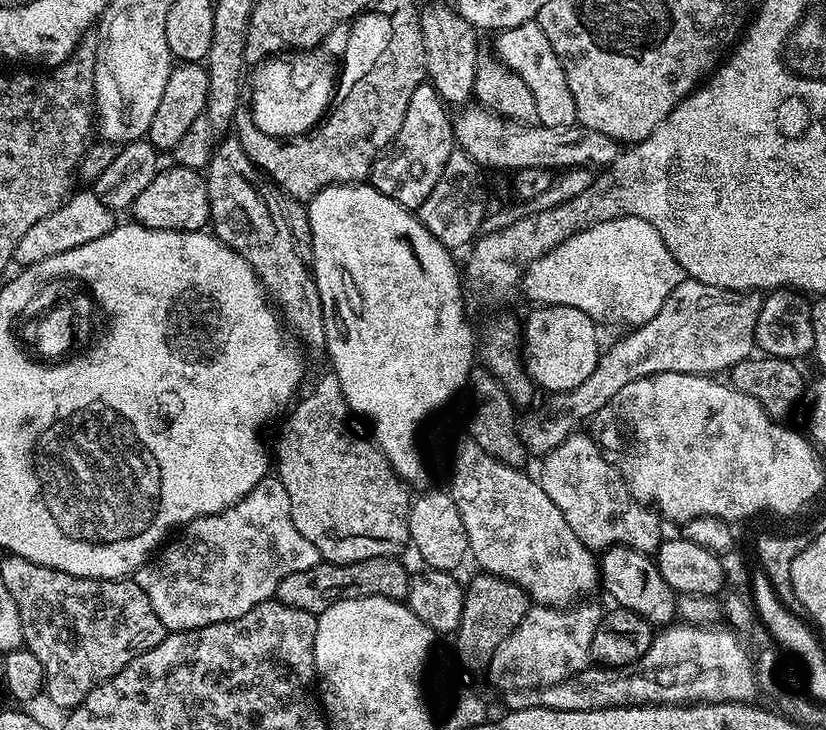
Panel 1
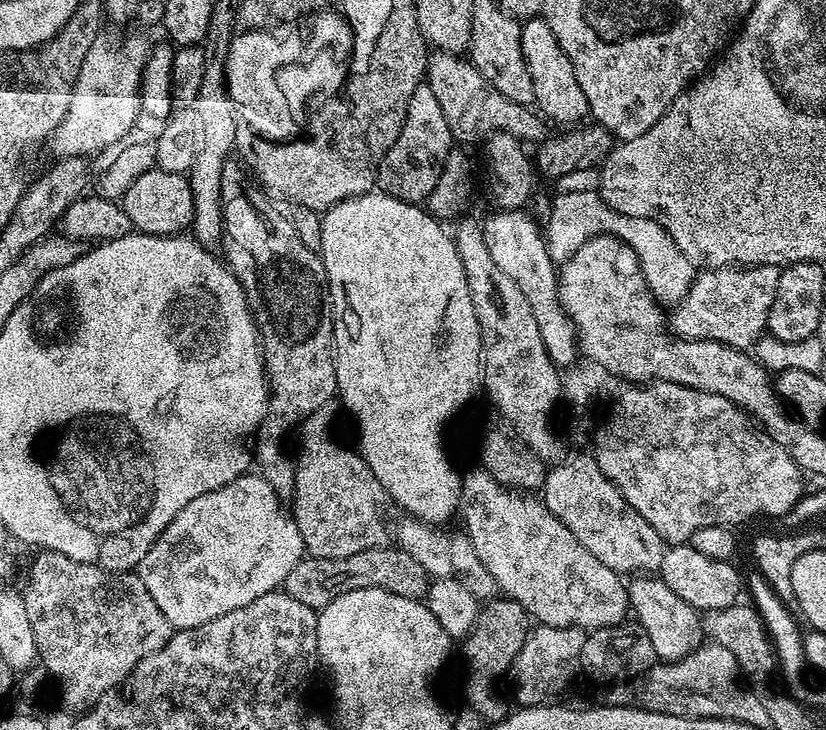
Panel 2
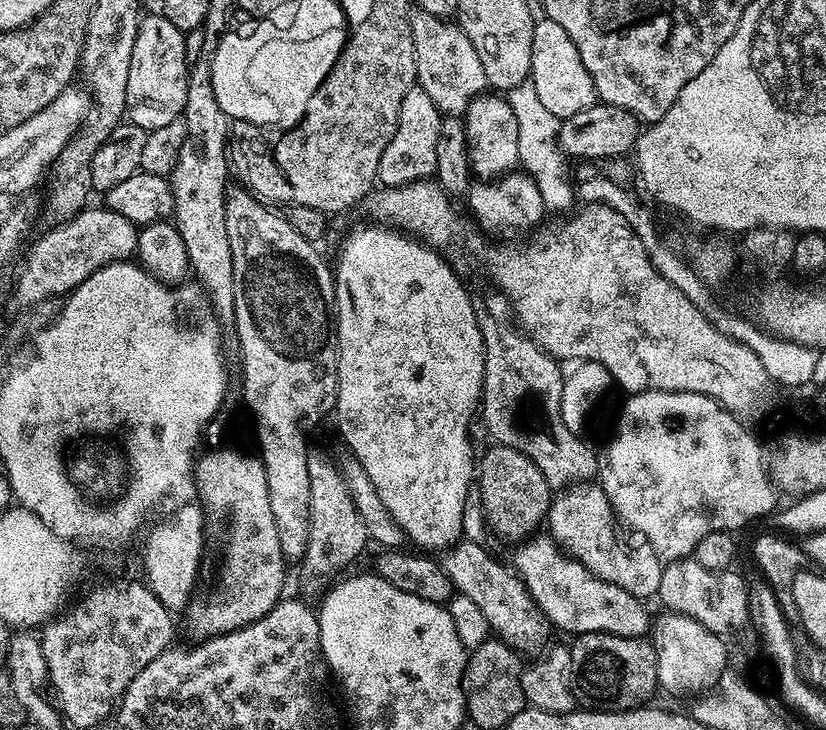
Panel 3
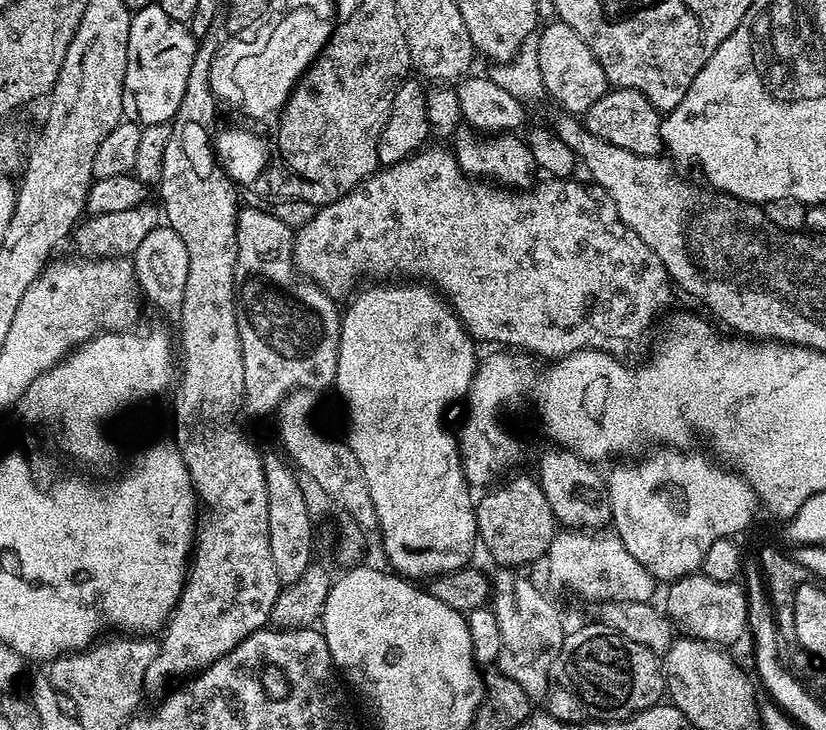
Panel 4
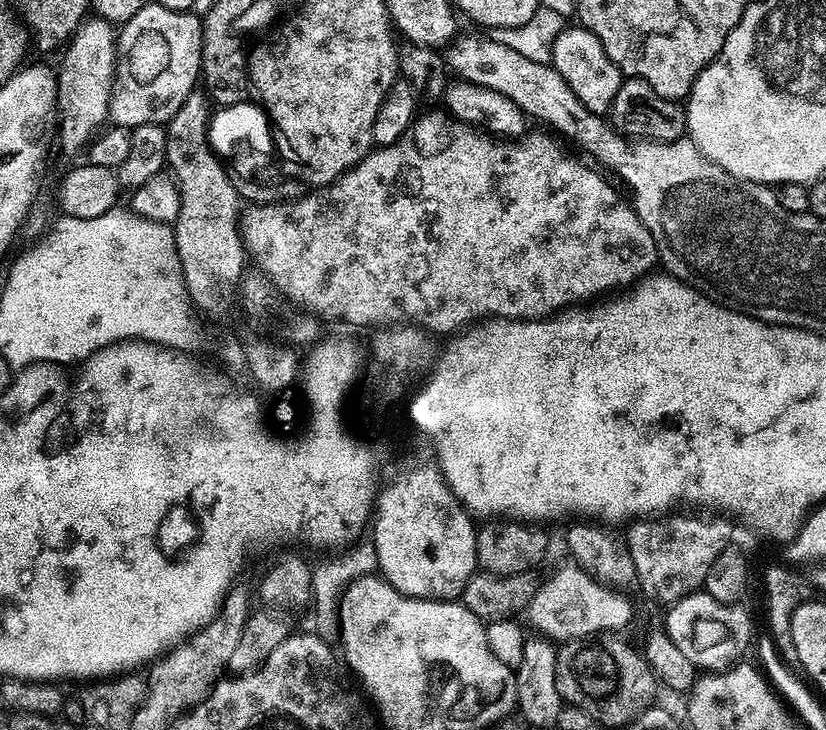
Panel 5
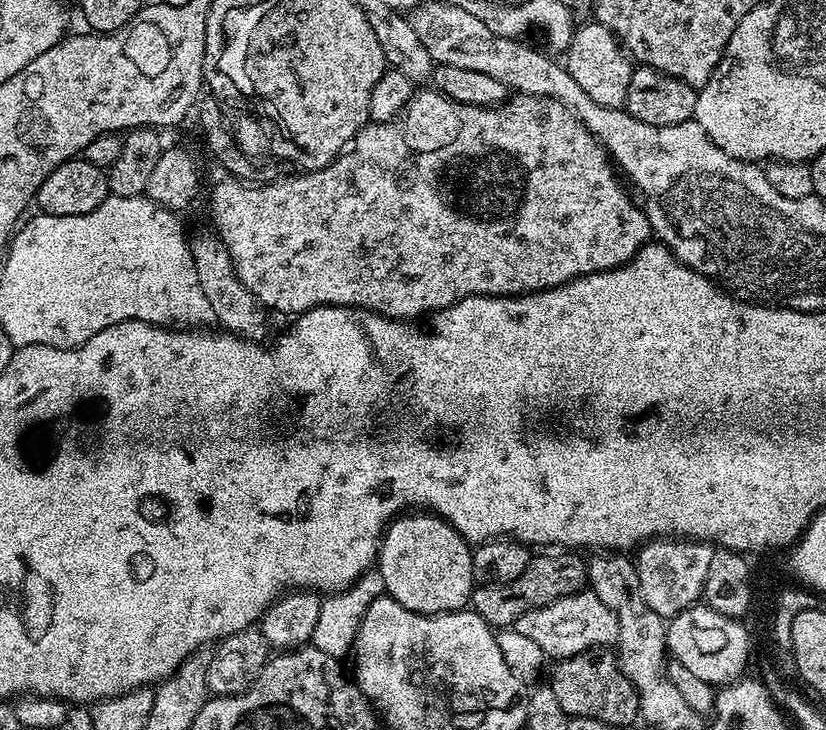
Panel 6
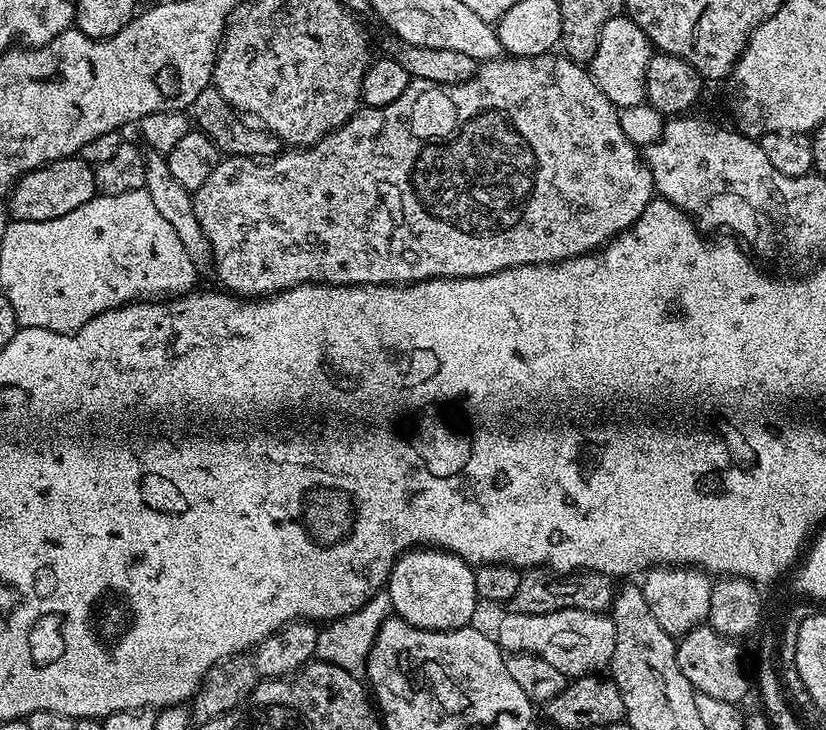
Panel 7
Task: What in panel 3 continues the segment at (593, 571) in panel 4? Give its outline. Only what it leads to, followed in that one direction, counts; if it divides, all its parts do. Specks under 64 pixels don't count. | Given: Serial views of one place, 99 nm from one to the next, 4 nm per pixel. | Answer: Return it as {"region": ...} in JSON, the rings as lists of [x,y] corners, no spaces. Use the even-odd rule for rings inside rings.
{"region":[[[585,482],[563,489],[553,499],[546,521],[547,531],[553,540],[582,566],[586,566],[598,578],[614,586],[622,586],[630,594],[641,598],[655,597],[660,591],[664,564],[648,542],[640,542],[635,548],[616,529],[618,517],[599,483]]]}

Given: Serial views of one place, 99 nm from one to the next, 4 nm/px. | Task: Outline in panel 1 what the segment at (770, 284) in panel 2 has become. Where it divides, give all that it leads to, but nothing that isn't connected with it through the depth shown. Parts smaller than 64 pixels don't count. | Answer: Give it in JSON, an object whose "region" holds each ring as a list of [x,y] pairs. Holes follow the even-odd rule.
{"region":[[[685,278],[675,290],[667,298],[666,302],[663,303],[662,309],[659,310],[658,314],[654,316],[648,323],[644,323],[631,329],[630,334],[626,335],[624,338],[620,339],[616,344],[612,345],[609,349],[608,347],[601,353],[598,366],[594,368],[594,373],[590,374],[581,385],[576,386],[573,391],[564,391],[551,393],[546,399],[548,399],[544,406],[536,414],[528,414],[525,416],[524,420],[519,421],[518,431],[520,436],[523,438],[524,446],[529,451],[531,455],[536,456],[545,456],[549,452],[556,449],[558,445],[565,440],[565,438],[573,433],[573,428],[576,423],[589,417],[595,417],[598,409],[601,409],[606,402],[614,398],[614,394],[618,393],[619,390],[622,390],[623,386],[626,386],[627,383],[632,381],[637,381],[638,378],[653,376],[654,373],[666,373],[666,372],[680,372],[680,373],[694,373],[696,375],[709,375],[709,374],[718,374],[720,370],[727,371],[732,366],[736,365],[742,360],[749,359],[755,349],[755,339],[756,335],[754,334],[754,327],[757,326],[758,320],[758,311],[761,310],[762,298],[759,293],[754,292],[734,292],[726,288],[718,288],[714,286],[707,286],[706,283],[700,283],[697,280],[691,278]]]}

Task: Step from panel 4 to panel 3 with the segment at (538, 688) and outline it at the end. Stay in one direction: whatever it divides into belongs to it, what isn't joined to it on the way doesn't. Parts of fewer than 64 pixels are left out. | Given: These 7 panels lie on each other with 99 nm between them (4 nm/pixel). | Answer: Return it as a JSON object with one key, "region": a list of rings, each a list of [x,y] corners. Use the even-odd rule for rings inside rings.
{"region":[[[469,538],[461,539],[443,553],[444,573],[450,578],[453,589],[465,595],[482,610],[489,629],[511,648],[528,658],[536,658],[549,647],[548,635],[554,632],[526,586],[509,567],[503,568],[480,544]]]}

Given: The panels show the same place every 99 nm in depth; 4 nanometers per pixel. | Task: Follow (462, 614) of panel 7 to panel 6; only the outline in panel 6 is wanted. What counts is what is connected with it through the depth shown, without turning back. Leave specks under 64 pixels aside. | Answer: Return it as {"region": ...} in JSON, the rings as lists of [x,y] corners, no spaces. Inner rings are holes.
{"region":[[[416,510],[411,514],[400,514],[393,519],[392,523],[384,529],[383,537],[380,541],[380,554],[378,557],[378,571],[382,574],[382,582],[384,583],[384,591],[389,596],[393,596],[398,602],[402,602],[402,606],[406,606],[406,610],[414,610],[423,616],[441,616],[444,612],[458,612],[469,607],[474,581],[472,578],[472,548],[462,534],[458,534],[458,530],[454,530],[454,526],[449,520],[444,520],[441,516],[437,516],[428,510]]]}

